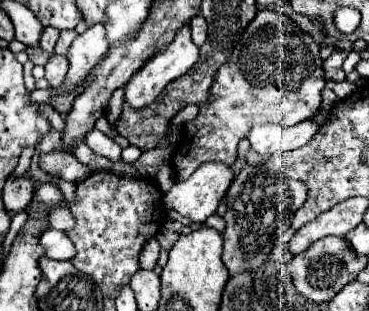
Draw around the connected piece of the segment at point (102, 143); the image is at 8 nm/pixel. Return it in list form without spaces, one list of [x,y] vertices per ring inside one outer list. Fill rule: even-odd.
[[[90,131],[86,143],[88,143],[98,155],[108,157],[110,161],[122,161],[122,155],[120,155],[120,153],[122,153],[122,147],[120,147],[116,141],[108,139],[108,137],[106,137],[104,133],[100,133],[100,131]]]

